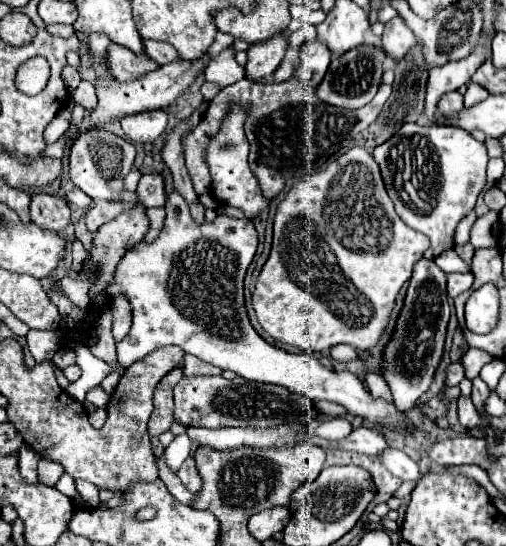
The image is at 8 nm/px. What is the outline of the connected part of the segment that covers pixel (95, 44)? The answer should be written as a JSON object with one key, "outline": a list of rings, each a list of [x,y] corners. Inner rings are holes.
{"outline":[[[93,33],[93,35],[89,35],[89,49],[101,57],[101,63],[103,63],[103,65],[105,65],[105,61],[103,61],[103,57],[105,57],[105,49],[107,49],[109,43],[111,43],[111,41],[109,41],[107,35],[101,35],[101,33]]]}

